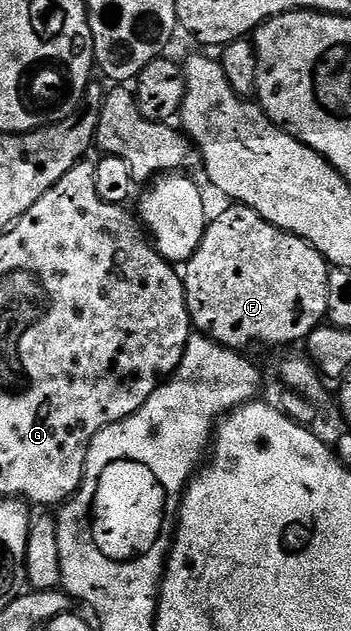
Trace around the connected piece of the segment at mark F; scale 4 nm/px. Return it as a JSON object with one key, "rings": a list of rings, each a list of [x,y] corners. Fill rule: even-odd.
{"rings":[[[245,204],[228,206],[224,213],[216,221],[209,223],[204,229],[204,237],[198,246],[196,253],[190,257],[182,268],[184,282],[184,297],[188,307],[188,317],[192,319],[192,327],[199,335],[207,336],[215,344],[221,344],[227,348],[248,350],[251,344],[296,344],[307,341],[308,335],[325,323],[328,315],[328,273],[330,265],[318,250],[314,250],[302,238],[298,238],[292,232],[283,232],[278,226],[266,222],[254,210],[250,210]]]}

